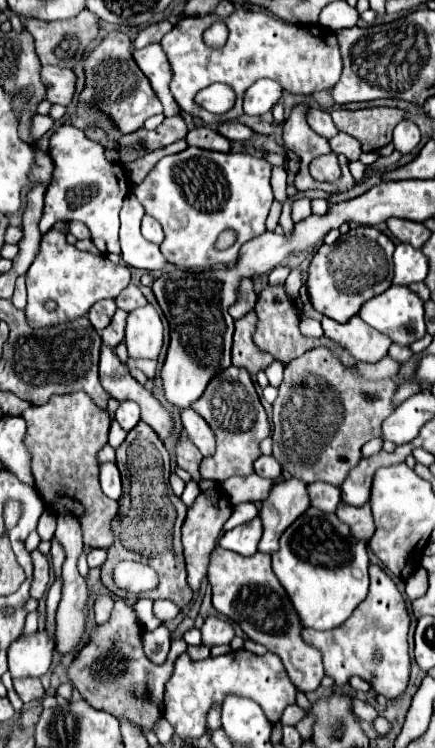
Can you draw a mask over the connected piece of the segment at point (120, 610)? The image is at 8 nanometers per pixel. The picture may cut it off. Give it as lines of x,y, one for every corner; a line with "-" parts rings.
116,599
110,621
94,629
90,643
68,667
68,679
94,709
108,711
118,719
130,719
142,729
154,729
164,713
164,683
172,677
174,659
178,655
178,651
172,651
164,665
154,665
142,651
142,629
138,617
124,599

